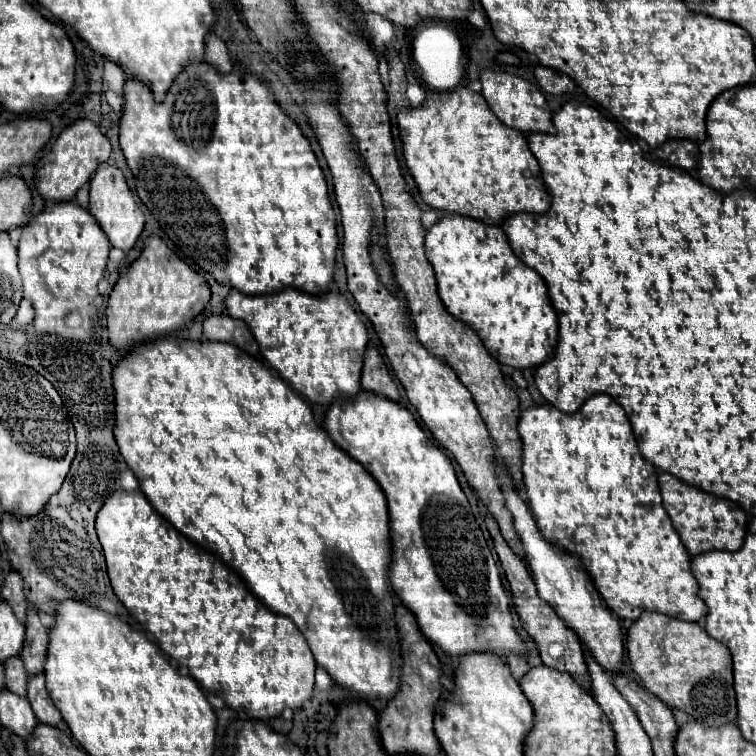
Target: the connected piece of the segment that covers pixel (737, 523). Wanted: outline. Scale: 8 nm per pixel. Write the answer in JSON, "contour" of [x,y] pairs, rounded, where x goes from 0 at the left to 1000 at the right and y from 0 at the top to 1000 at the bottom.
{"contour":[[[872,626],[872,644],[877,655],[877,668],[890,689],[890,697],[896,700],[903,721],[914,734],[925,734],[943,726],[959,726],[959,729],[980,726],[991,687],[978,668],[956,657],[930,652],[927,647],[909,642],[885,626]]]}

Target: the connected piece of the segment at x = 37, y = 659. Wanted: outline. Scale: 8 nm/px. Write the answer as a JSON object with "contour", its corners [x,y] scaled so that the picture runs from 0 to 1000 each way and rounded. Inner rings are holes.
{"contour":[[[38,803],[36,808],[36,821],[33,821],[33,851],[30,851],[30,864],[25,864],[28,874],[33,877],[33,885],[38,893],[49,893],[57,888],[60,866],[62,866],[62,853],[65,853],[65,835],[54,824],[49,806]]]}

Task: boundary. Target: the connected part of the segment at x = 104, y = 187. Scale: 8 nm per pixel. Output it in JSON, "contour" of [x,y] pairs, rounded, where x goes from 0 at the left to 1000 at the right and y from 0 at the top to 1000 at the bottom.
{"contour":[[[134,216],[131,224],[126,226],[126,231],[120,234],[120,255],[118,258],[120,258],[118,282],[136,300],[136,306],[142,308],[147,324],[160,329],[160,332],[171,332],[179,324],[179,319],[184,316],[187,306],[189,306],[192,287],[189,287],[189,279],[184,276],[184,271],[179,269],[179,261],[176,261],[173,250],[165,242],[165,234],[163,234],[160,224]]]}

